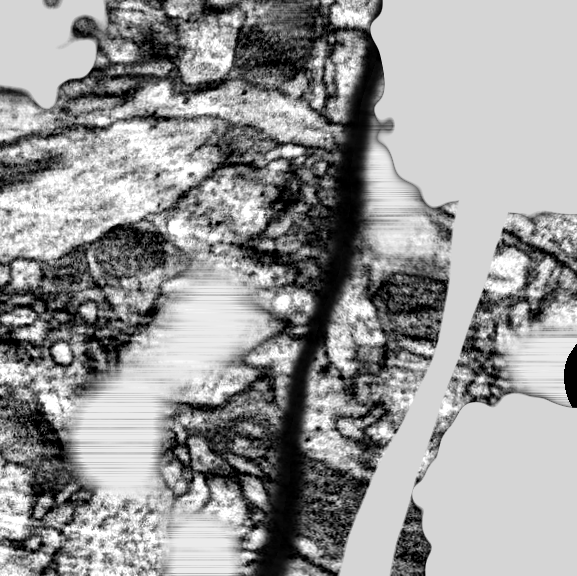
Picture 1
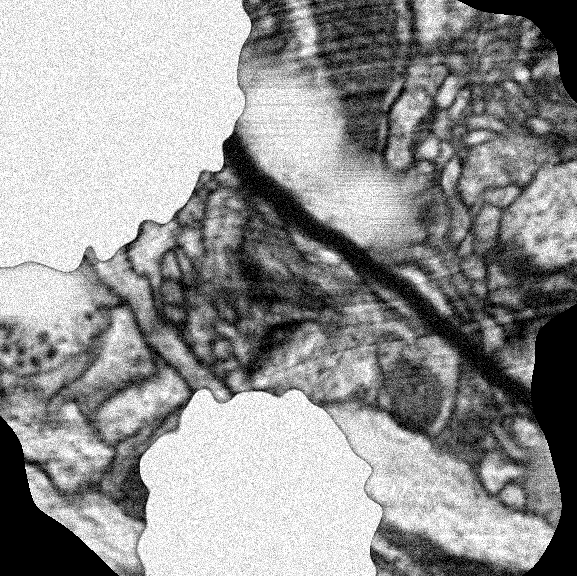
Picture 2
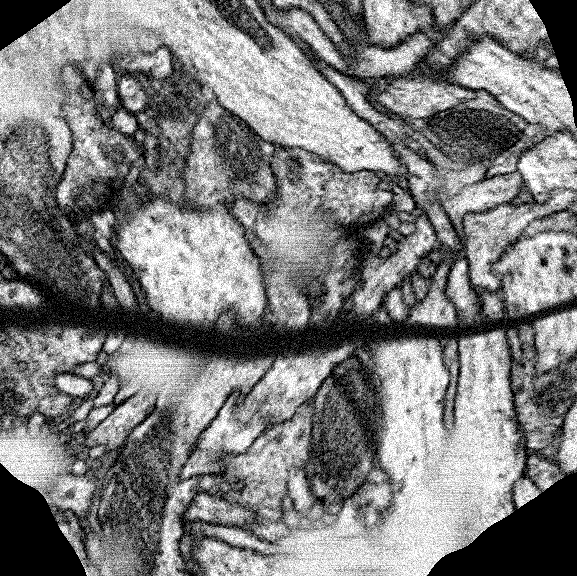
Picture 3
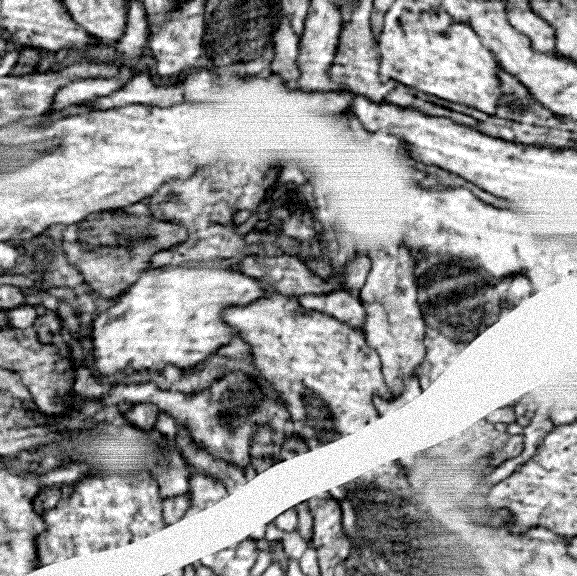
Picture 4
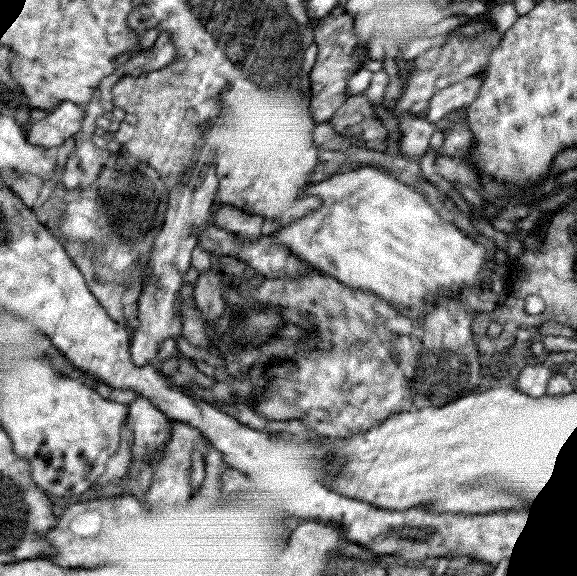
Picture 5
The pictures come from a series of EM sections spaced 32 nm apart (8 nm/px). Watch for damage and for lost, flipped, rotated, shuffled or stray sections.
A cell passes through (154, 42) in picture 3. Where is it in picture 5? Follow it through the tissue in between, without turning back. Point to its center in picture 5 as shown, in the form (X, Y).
(558, 385)

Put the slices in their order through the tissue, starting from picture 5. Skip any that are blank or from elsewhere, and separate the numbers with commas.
5, 1, 2, 4, 3

